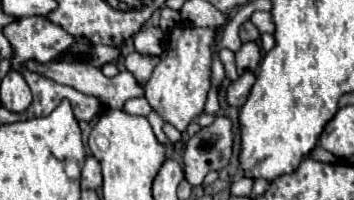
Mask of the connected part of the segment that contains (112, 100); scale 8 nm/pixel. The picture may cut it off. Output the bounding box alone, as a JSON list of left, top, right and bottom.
[24,60,144,108]

